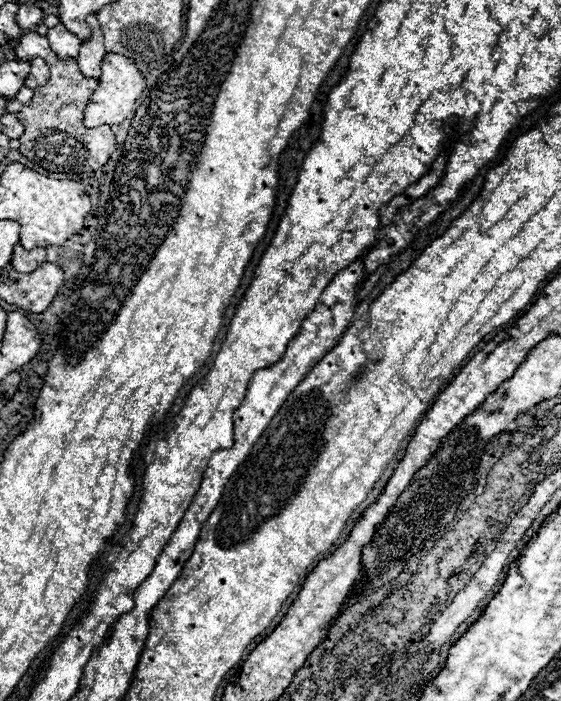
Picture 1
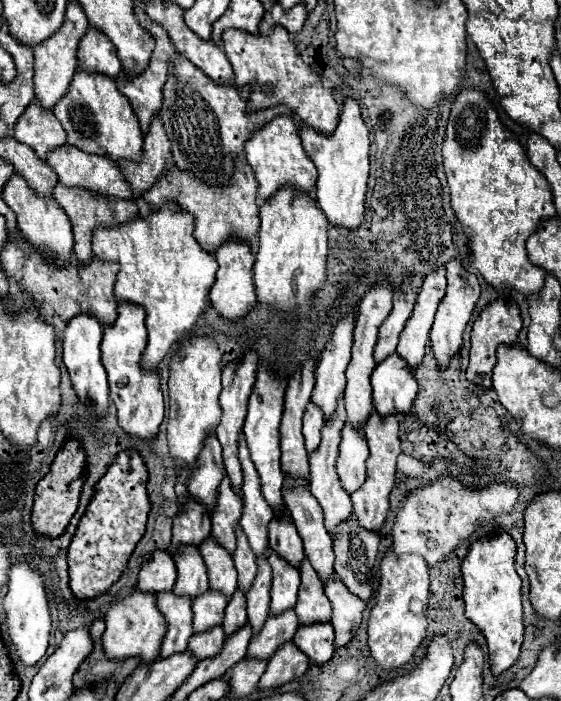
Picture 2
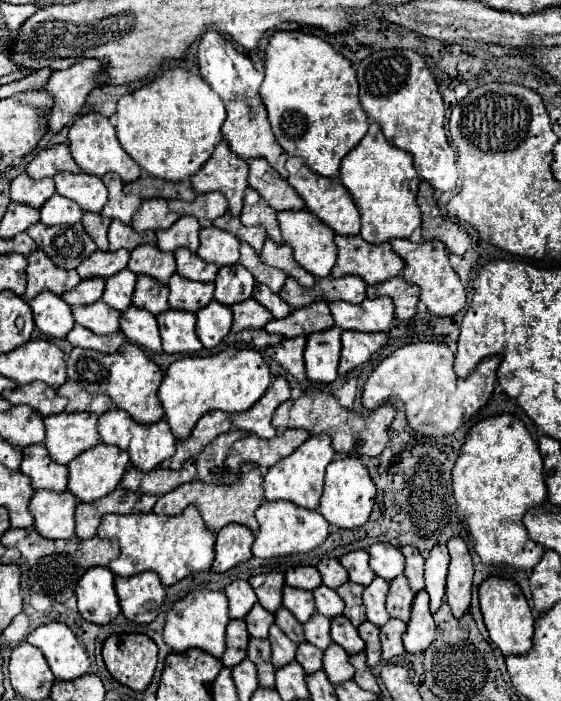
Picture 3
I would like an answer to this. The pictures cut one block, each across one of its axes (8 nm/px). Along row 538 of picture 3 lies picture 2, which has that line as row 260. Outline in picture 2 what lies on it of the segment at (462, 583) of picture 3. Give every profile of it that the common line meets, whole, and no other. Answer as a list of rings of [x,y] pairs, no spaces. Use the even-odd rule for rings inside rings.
[[[452,258],[448,264],[446,264],[446,270],[448,270],[448,288],[446,288],[446,296],[442,298],[440,306],[438,306],[438,312],[436,312],[436,318],[434,318],[434,326],[432,326],[432,332],[430,332],[430,346],[434,350],[434,356],[438,358],[438,366],[444,368],[448,366],[450,358],[454,354],[458,354],[460,350],[460,344],[462,344],[462,332],[472,316],[472,310],[478,302],[478,296],[480,296],[480,284],[478,284],[478,278],[474,274],[468,274],[462,266],[462,260],[460,258]]]

